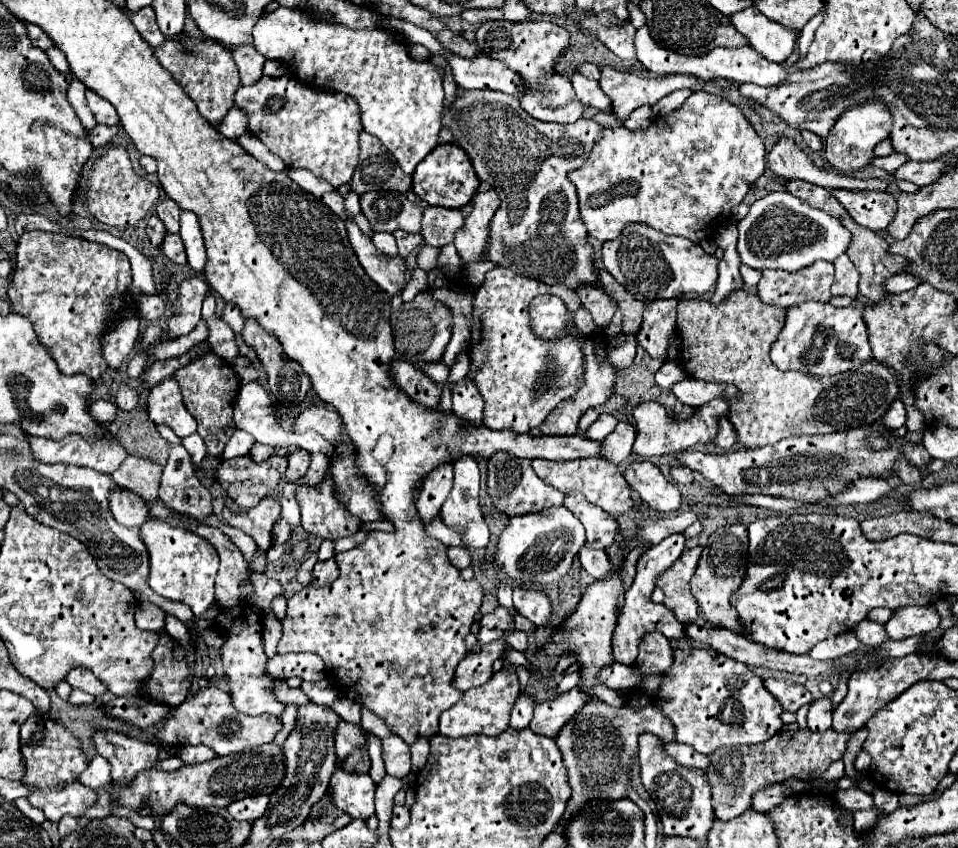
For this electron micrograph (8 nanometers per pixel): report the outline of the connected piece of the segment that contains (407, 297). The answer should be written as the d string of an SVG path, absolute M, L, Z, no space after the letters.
M416 269L411 280L401 292L401 297L404 303L413 300L419 293L427 289L428 279L427 273L422 269Z

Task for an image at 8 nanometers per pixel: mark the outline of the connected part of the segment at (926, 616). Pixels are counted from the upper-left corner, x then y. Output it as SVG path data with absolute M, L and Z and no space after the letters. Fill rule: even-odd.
M933 605L927 607L903 607L895 609L891 619L885 623L889 639L901 641L913 635L925 635L939 625L939 615Z

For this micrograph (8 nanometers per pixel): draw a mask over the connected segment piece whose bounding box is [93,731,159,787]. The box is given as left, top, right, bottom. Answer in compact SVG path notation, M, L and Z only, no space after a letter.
M95 733L97 753L111 763L111 777L115 785L127 787L145 769L151 769L157 761L157 745L141 743L121 733Z

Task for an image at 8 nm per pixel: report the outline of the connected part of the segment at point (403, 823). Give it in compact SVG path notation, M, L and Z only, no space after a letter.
M395 805L393 807L393 819L391 819L391 827L397 829L405 829L409 823L409 809L405 805Z

